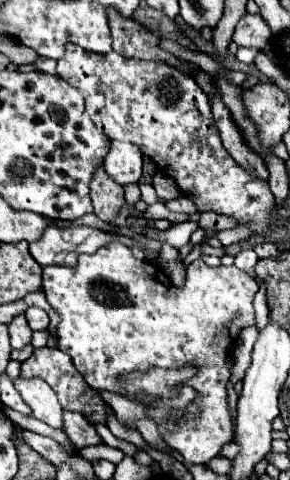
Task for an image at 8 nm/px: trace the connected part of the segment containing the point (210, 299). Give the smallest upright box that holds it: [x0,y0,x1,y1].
[42,241,258,463]

